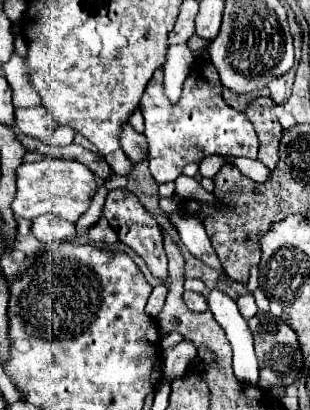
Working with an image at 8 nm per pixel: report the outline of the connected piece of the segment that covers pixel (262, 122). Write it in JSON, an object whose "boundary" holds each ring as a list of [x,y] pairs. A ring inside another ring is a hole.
{"boundary":[[[258,96],[256,102],[250,102],[244,110],[246,118],[256,128],[256,134],[258,134],[258,140],[260,140],[258,160],[264,166],[268,166],[270,170],[278,162],[278,144],[280,144],[280,138],[282,138],[282,126],[276,118],[274,108],[276,108],[276,104],[272,102],[272,98]]]}

